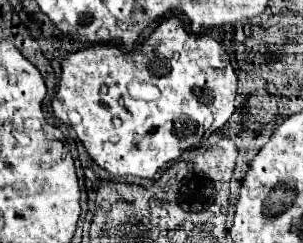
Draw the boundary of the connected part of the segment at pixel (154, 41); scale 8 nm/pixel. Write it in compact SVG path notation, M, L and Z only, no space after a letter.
M169 17L169 19L165 19L155 29L155 33L151 33L151 37L147 41L143 41L137 49L133 49L133 53L125 53L123 49L117 49L117 45L93 45L93 47L69 53L61 61L61 83L59 83L57 95L51 101L51 109L53 109L53 115L59 121L63 121L63 123L67 123L67 125L71 125L75 129L79 141L87 149L89 157L101 169L105 169L111 175L119 175L119 177L133 175L133 177L141 177L141 179L153 179L155 173L161 167L165 167L167 163L179 161L179 157L183 155L183 151L199 147L199 143L205 137L213 135L215 131L219 131L229 121L229 117L235 113L235 95L237 95L237 75L235 75L235 69L233 69L233 65L229 61L229 55L223 49L223 45L217 45L213 39L205 39L201 35L193 37L193 33L189 33L185 29L185 23L179 17Z

